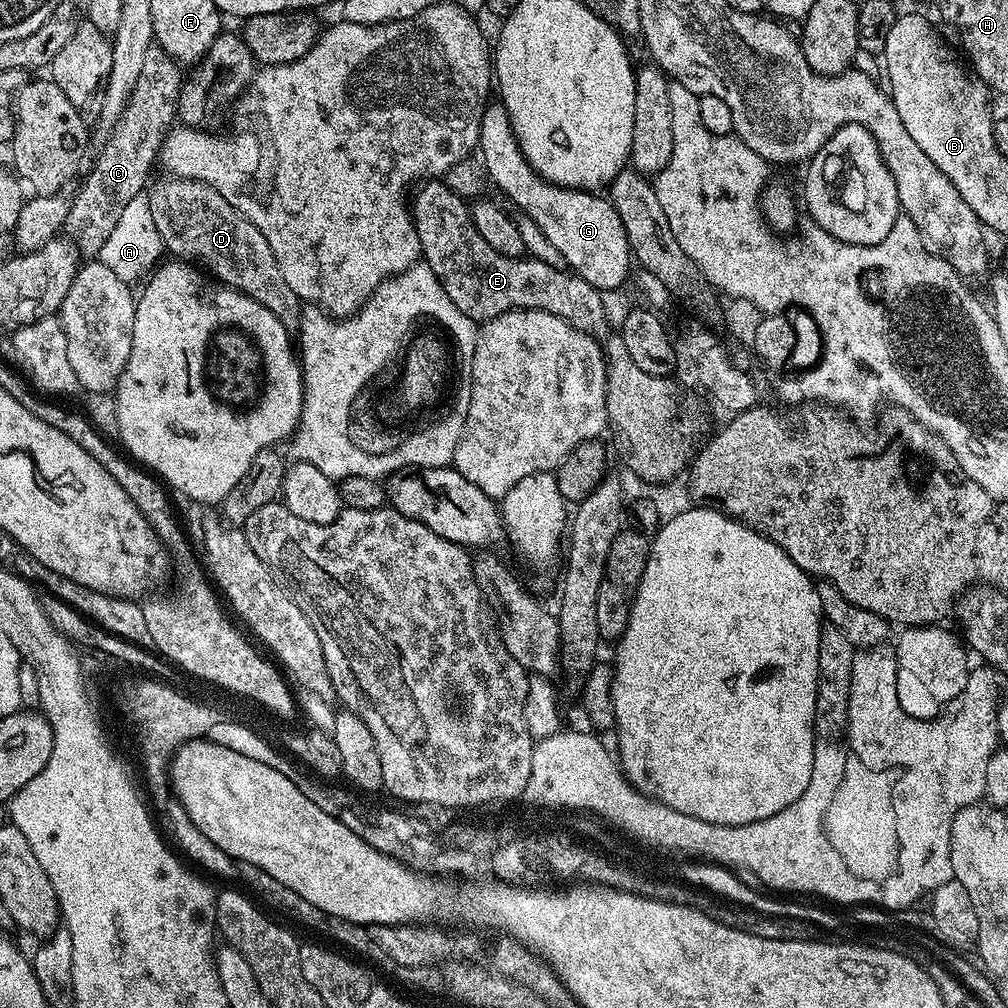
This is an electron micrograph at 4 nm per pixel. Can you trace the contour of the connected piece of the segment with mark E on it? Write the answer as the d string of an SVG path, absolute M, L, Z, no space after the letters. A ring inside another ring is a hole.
M429 178L419 185L416 197L411 197L410 211L412 221L416 227L416 233L420 239L420 251L423 263L428 265L438 278L438 282L450 294L450 302L454 302L463 314L477 322L493 320L498 314L514 312L518 308L530 310L546 310L558 318L562 318L570 326L574 326L579 332L587 332L589 336L603 337L608 324L604 321L604 300L599 288L590 286L582 277L577 276L570 270L555 268L541 260L531 258L506 258L493 250L482 239L482 234L474 230L474 222L470 215L469 205L450 186L440 178Z

